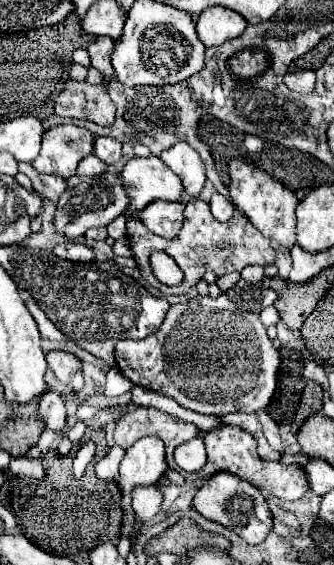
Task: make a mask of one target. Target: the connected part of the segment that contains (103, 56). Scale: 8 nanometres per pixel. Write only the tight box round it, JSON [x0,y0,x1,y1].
[89,36,115,82]

